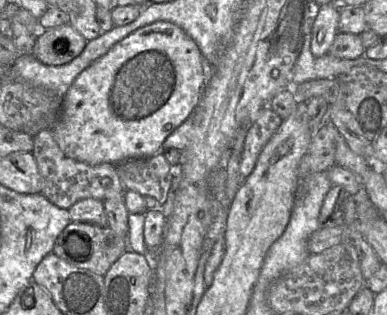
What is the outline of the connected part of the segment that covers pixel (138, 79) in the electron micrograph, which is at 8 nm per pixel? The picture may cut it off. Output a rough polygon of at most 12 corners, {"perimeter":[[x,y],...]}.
{"perimeter":[[168,21],[113,45],[52,136],[98,165],[147,158],[193,113],[203,55]]}

